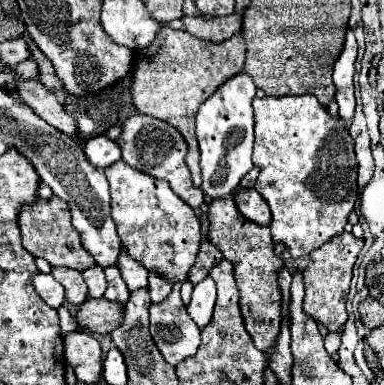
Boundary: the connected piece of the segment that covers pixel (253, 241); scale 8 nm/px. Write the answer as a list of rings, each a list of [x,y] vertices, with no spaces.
[[[234,194],[224,198],[216,198],[208,206],[210,230],[208,240],[222,252],[226,260],[234,266],[234,277],[240,294],[240,312],[244,318],[244,326],[254,340],[254,346],[260,352],[268,352],[276,342],[282,324],[282,294],[278,286],[276,270],[284,268],[284,258],[274,252],[274,240],[268,226],[258,226],[246,220],[234,202]]]

